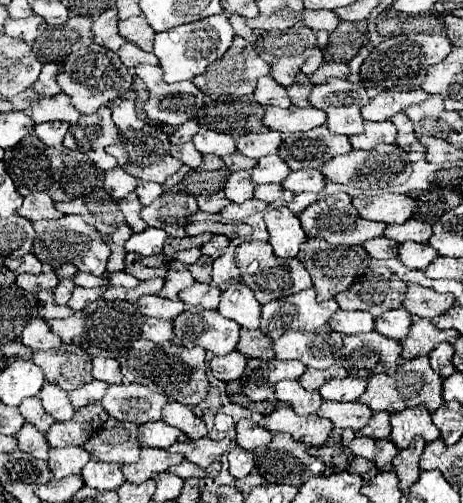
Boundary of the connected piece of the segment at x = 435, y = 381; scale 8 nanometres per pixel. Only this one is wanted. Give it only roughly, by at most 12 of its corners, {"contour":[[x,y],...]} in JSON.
{"contour":[[428,356],[404,360],[394,376],[372,376],[358,398],[372,412],[424,404],[434,412],[442,378]]}

